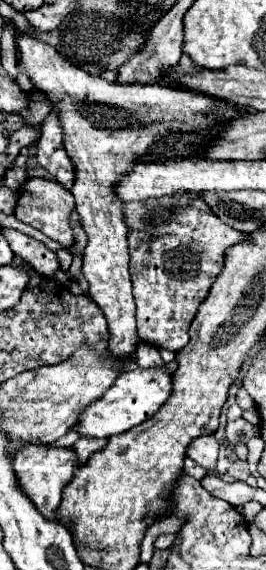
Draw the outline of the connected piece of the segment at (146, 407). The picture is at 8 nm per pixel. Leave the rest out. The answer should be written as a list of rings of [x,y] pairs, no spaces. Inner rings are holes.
[[[134,367],[130,371],[120,373],[112,389],[108,389],[108,393],[100,397],[100,401],[94,401],[92,405],[88,405],[88,409],[80,415],[80,421],[76,427],[84,437],[88,435],[110,437],[114,433],[124,433],[136,427],[138,423],[146,421],[148,417],[152,417],[166,403],[170,395],[172,395],[172,373],[166,367],[150,367],[150,369]]]

